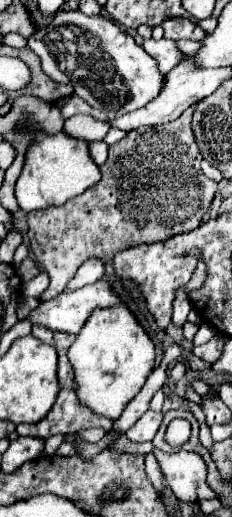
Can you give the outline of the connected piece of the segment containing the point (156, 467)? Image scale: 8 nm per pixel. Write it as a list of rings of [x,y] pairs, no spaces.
[[[146,454],[146,474],[148,474],[150,482],[156,486],[156,490],[162,492],[162,470],[160,470],[160,464],[154,454]]]

